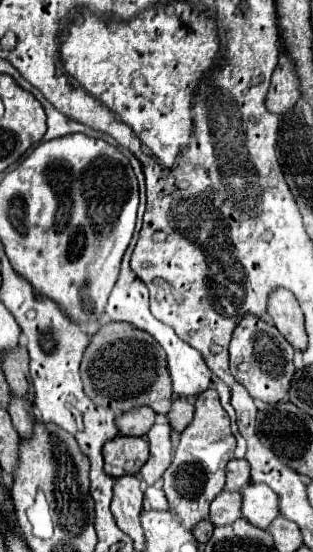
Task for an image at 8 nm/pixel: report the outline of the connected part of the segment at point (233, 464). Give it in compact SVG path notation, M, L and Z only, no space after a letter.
M231 459L227 463L227 491L241 491L245 485L251 483L249 463L245 459Z

